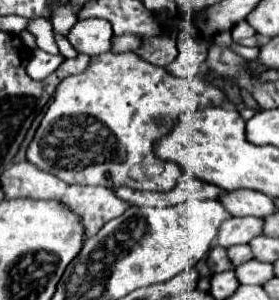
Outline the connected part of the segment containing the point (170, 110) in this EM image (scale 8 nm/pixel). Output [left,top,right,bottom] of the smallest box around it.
[27,53,229,191]

